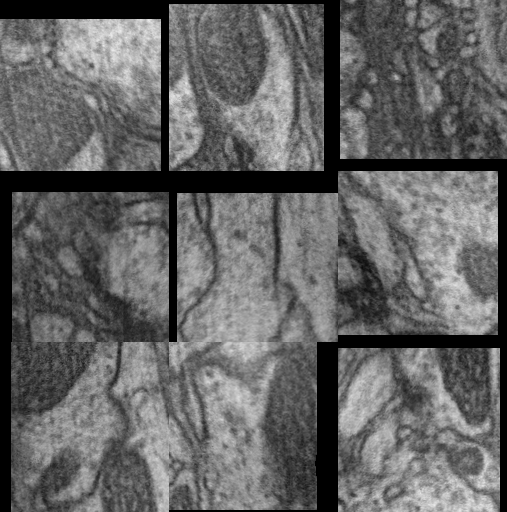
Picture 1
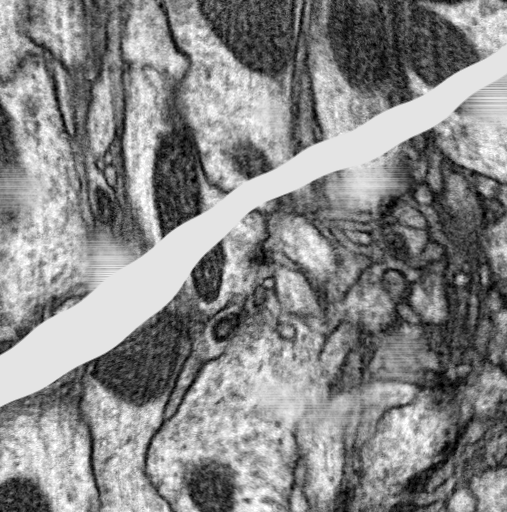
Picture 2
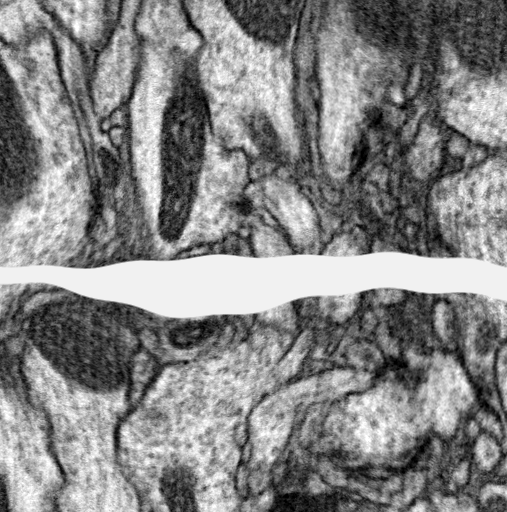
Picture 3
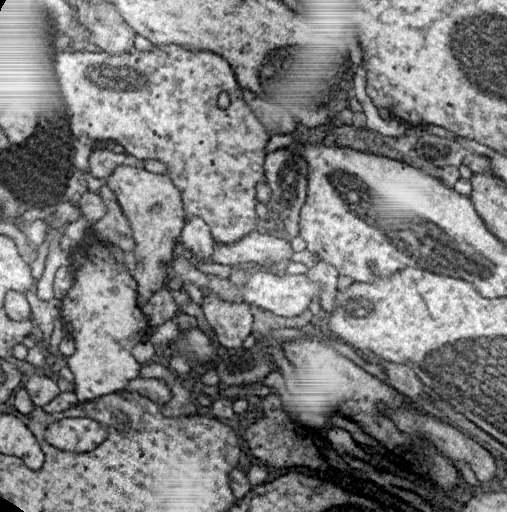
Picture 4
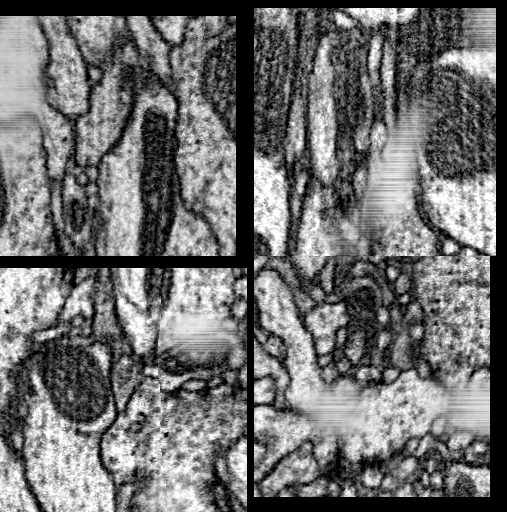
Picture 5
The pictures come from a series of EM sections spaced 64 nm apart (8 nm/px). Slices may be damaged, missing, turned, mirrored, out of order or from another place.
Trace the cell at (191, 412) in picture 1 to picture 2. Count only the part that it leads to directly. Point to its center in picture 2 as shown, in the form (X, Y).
(66, 111)

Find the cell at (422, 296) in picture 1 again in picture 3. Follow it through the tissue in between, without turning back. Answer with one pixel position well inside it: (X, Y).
(241, 475)

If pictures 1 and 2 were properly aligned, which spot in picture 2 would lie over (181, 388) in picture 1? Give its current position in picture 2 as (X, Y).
(69, 78)

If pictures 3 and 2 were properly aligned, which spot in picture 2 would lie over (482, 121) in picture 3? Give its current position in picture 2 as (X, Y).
(500, 163)

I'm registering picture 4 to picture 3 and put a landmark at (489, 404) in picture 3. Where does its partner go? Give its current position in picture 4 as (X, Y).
(75, 406)

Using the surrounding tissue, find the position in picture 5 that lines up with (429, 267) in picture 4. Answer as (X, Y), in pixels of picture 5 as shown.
(175, 192)

